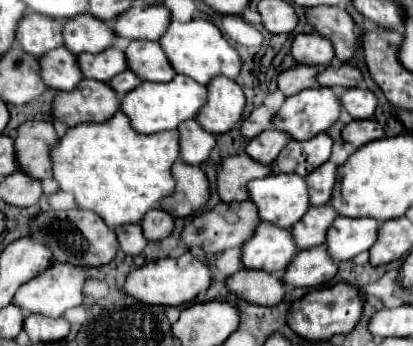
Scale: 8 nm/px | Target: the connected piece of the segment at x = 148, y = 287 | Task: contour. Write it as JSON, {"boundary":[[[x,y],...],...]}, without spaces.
{"boundary":[[[185,251],[177,259],[173,257],[155,259],[145,267],[129,273],[125,291],[149,305],[185,305],[185,303],[191,303],[199,293],[205,293],[209,285],[211,285],[211,269],[205,263],[205,257]]]}

